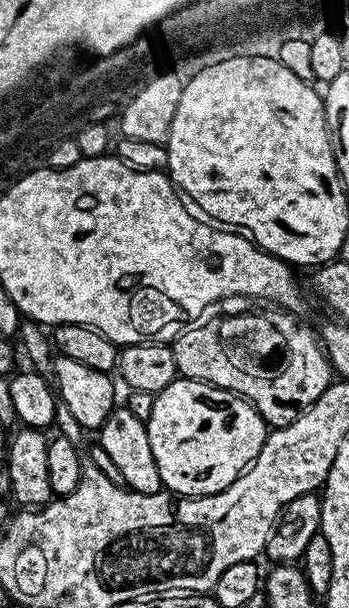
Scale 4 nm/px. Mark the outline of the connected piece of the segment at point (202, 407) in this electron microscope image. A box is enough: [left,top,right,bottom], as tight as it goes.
[146,377,269,497]

